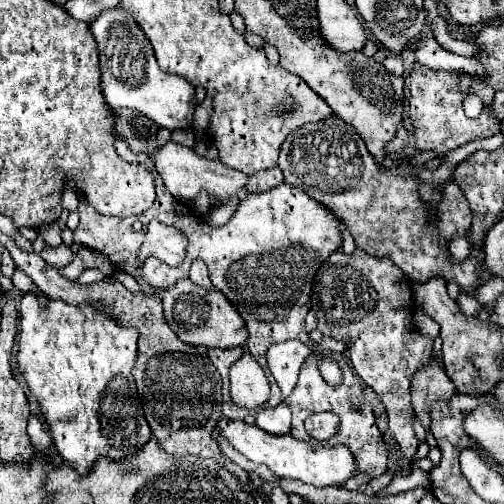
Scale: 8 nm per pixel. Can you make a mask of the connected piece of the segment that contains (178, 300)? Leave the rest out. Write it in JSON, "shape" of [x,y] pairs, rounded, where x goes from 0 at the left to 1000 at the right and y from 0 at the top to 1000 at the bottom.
{"shape":[[[375,552],[355,556],[335,575],[312,575],[323,591],[323,615],[327,635],[335,639],[335,651],[351,663],[355,675],[379,683],[379,687],[407,687],[407,690],[462,690],[482,687],[490,671],[486,639],[478,639],[478,627],[470,615],[462,615],[462,603],[442,587],[431,583],[431,575],[403,575],[387,567]]]}

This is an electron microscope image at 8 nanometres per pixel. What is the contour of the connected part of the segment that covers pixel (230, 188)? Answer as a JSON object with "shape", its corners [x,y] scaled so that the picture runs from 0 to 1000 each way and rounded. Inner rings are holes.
{"shape":[[[331,282],[308,306],[300,306],[300,317],[308,325],[308,337],[323,353],[331,377],[355,397],[383,397],[399,377],[411,377],[415,385],[435,389],[438,397],[450,397],[462,385],[470,385],[474,393],[482,393],[490,385],[482,373],[490,365],[490,349],[470,345],[466,337],[454,337],[442,321],[423,321],[423,317],[395,310],[383,294],[375,294],[367,286]]]}

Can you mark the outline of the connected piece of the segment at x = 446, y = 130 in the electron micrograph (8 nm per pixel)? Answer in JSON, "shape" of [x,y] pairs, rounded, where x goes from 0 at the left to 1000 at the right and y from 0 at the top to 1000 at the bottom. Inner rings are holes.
{"shape":[[[819,127],[819,139],[812,147],[812,179],[815,179],[812,234],[815,234],[819,254],[823,254],[823,294],[827,298],[839,298],[839,302],[855,298],[875,313],[887,302],[927,286],[931,278],[990,266],[990,246],[994,242],[978,230],[978,222],[970,214],[970,206],[974,206],[970,171],[962,171],[958,163],[938,163],[938,187],[946,187],[958,198],[958,206],[966,210],[958,218],[958,226],[946,238],[938,238],[938,234],[927,234],[923,222],[919,222],[923,190],[907,179],[907,163],[911,163],[907,143],[855,139],[839,127]]]}

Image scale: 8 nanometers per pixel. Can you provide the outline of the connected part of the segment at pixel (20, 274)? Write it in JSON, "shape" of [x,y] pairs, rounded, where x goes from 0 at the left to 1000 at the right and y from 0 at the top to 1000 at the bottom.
{"shape":[[[32,534],[22,556],[26,556],[30,571],[38,571],[46,583],[50,583],[50,579],[65,579],[65,583],[73,583],[73,587],[85,587],[85,583],[73,575],[73,567],[62,560],[62,552],[58,552],[50,540]]]}

